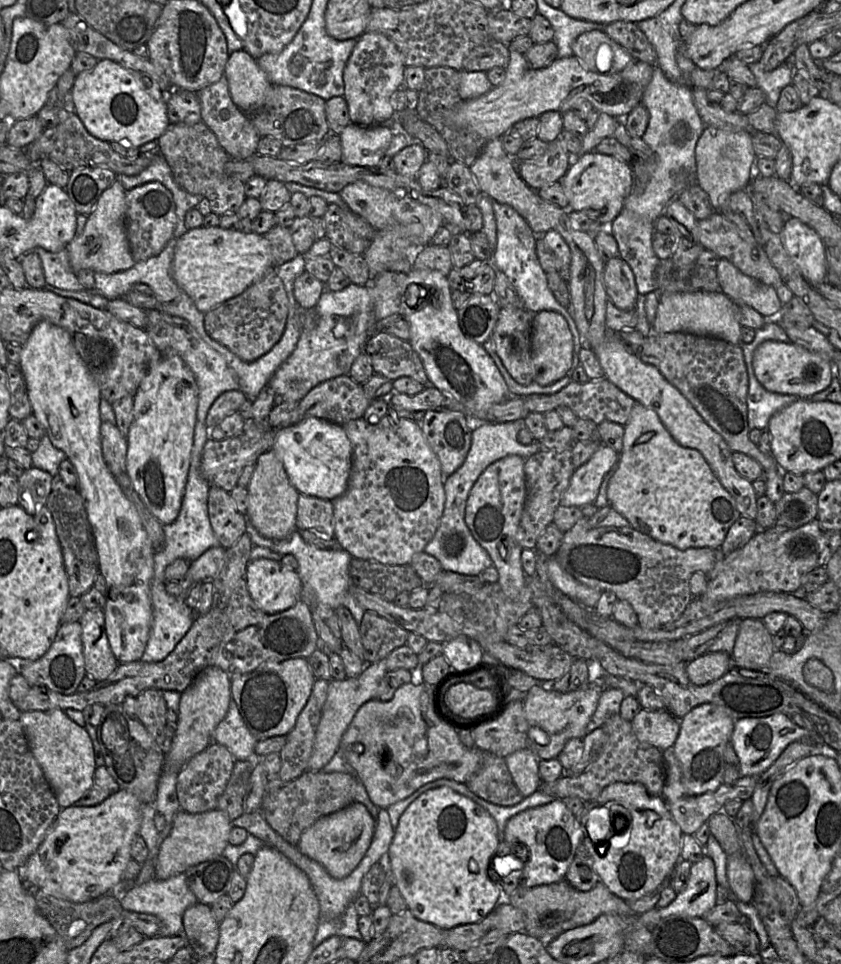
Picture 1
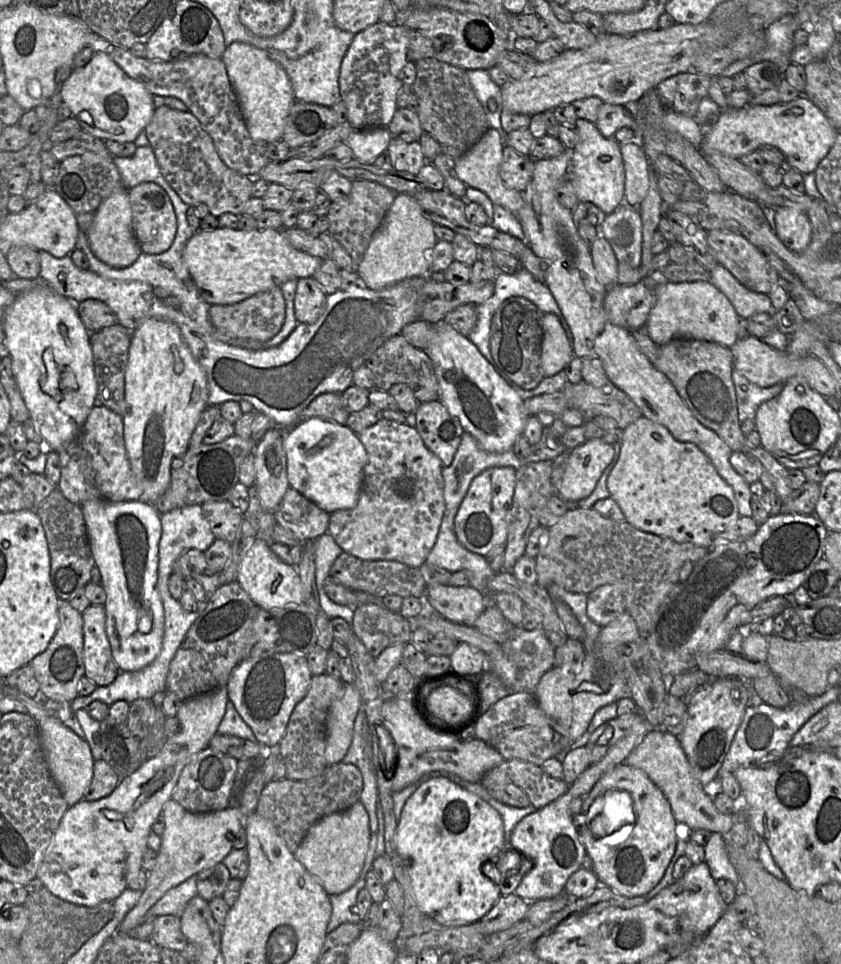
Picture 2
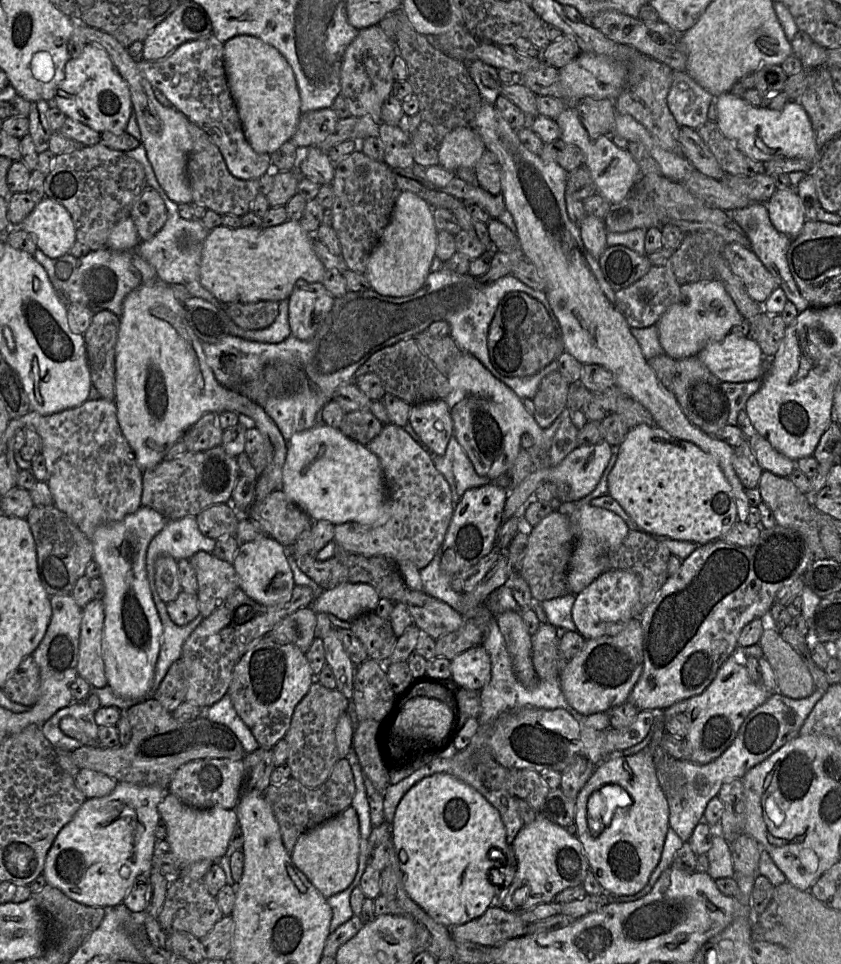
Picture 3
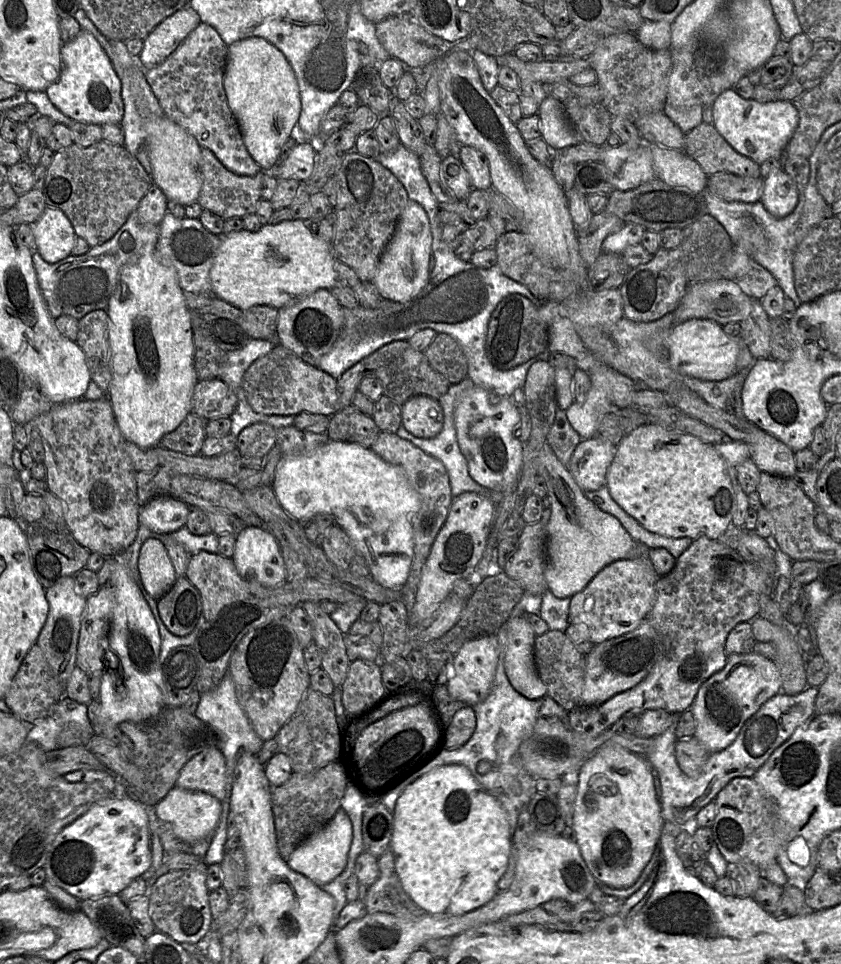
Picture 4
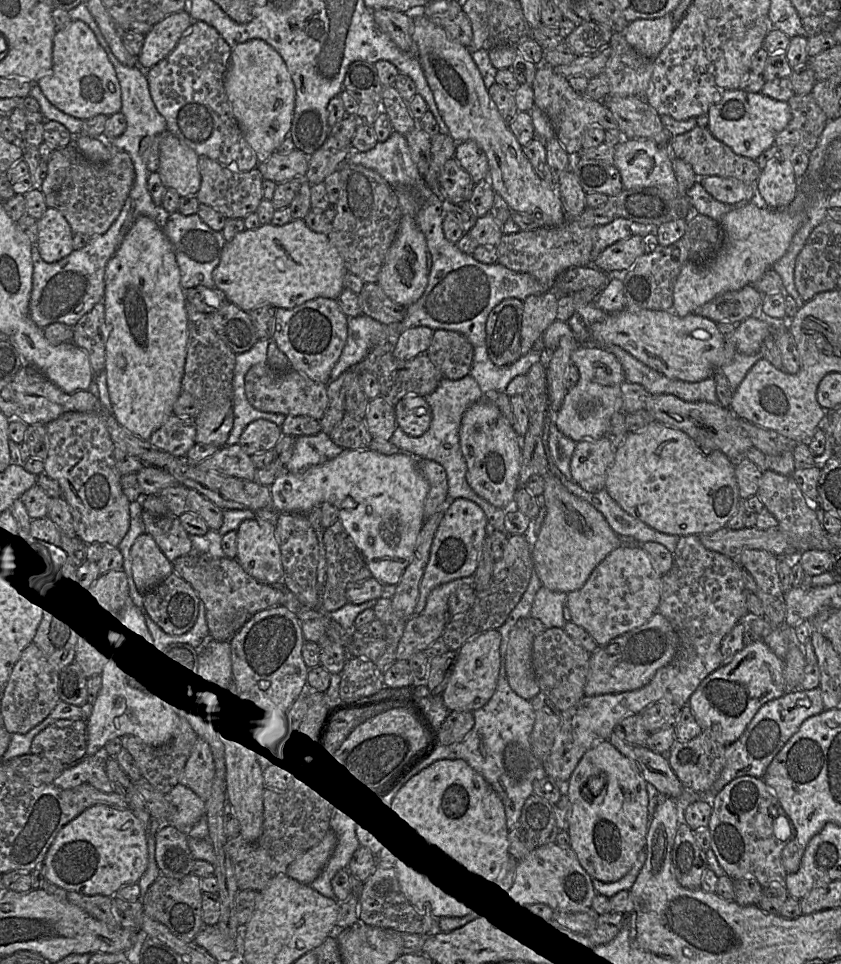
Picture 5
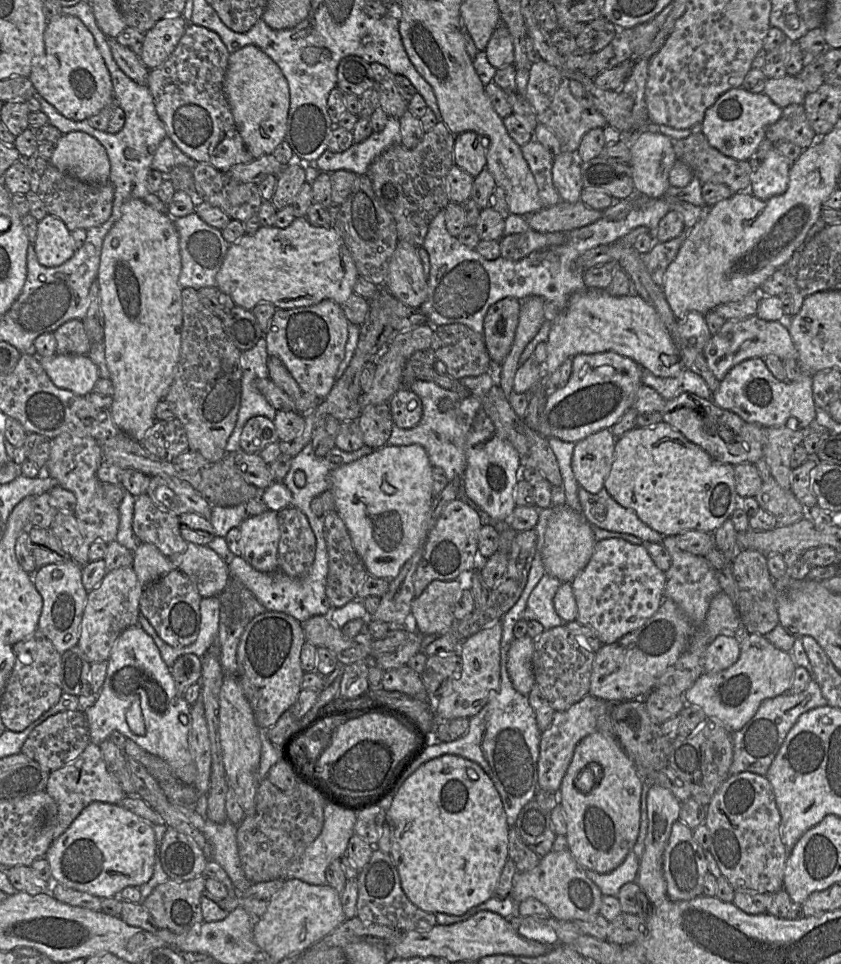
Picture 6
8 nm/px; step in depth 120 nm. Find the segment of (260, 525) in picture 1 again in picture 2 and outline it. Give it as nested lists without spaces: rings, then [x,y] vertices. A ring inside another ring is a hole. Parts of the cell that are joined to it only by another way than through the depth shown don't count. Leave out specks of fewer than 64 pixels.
[[[278,426],[268,429],[254,450],[254,485],[261,508],[270,513],[275,512],[290,488],[286,453],[283,448],[285,434],[285,430]]]

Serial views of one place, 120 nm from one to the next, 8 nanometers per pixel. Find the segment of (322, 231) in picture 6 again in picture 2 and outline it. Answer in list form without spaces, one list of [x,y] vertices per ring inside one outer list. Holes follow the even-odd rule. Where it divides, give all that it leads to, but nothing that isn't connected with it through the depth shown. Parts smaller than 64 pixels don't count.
[[[228,227],[196,230],[183,250],[183,260],[203,299],[210,305],[233,304],[296,278],[311,277],[322,259],[295,249],[283,229],[242,231]]]

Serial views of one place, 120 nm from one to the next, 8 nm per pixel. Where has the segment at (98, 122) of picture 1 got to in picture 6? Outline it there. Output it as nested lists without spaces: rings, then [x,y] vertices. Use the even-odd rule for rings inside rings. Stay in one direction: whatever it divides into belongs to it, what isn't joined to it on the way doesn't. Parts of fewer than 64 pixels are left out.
[[[76,16],[49,19],[44,31],[45,56],[32,60],[29,79],[60,114],[73,121],[87,120],[114,103],[114,89],[105,61],[88,28]]]

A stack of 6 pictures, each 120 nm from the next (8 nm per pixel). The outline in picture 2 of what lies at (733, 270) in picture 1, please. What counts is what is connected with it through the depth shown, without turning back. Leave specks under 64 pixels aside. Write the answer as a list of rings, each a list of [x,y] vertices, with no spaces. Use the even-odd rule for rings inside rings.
[[[718,263],[710,271],[710,281],[728,298],[740,318],[762,312],[773,314],[769,294],[747,289],[722,264]]]

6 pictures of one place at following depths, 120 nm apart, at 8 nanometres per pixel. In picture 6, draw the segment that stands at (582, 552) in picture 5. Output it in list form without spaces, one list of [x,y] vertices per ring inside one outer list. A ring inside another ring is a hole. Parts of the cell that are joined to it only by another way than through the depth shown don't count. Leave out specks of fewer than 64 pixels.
[[[566,505],[551,507],[554,507],[554,513],[548,521],[542,549],[545,572],[562,582],[572,583],[591,559],[597,540],[591,525],[581,513],[575,512]]]

